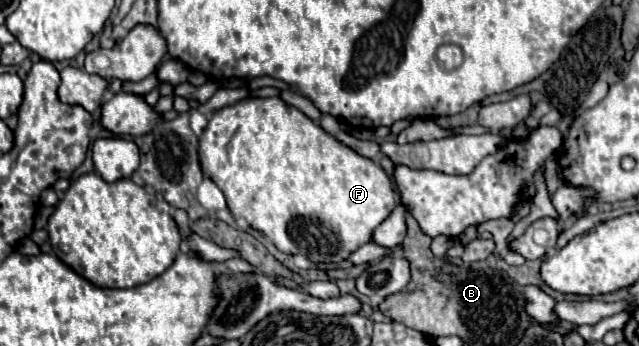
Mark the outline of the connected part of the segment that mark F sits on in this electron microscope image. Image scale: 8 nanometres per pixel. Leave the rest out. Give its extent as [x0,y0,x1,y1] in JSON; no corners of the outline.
[198,96,396,264]

